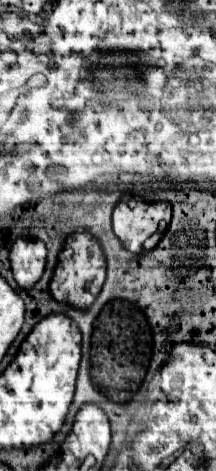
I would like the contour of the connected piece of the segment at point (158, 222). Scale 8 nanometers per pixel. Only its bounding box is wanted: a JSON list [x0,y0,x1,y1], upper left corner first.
[114,196,170,252]

